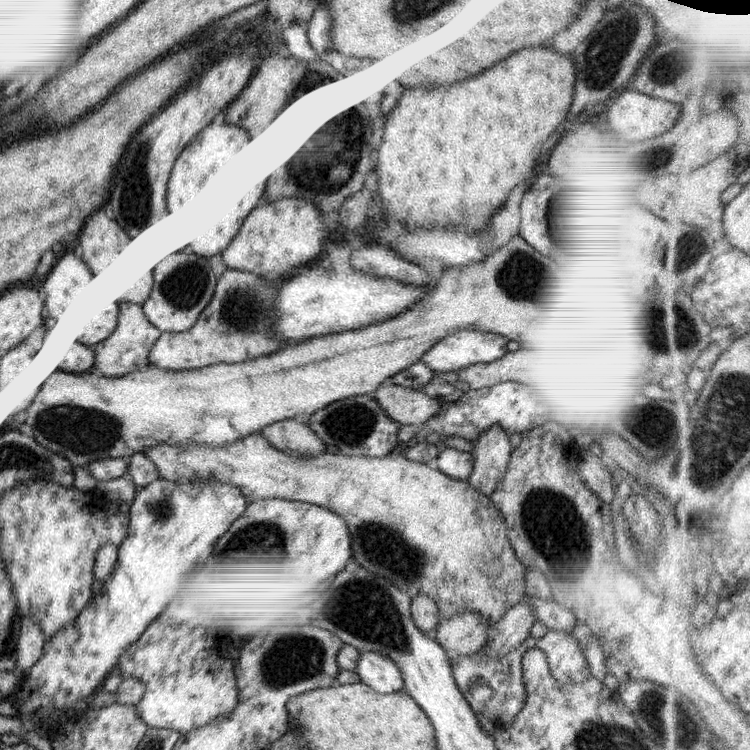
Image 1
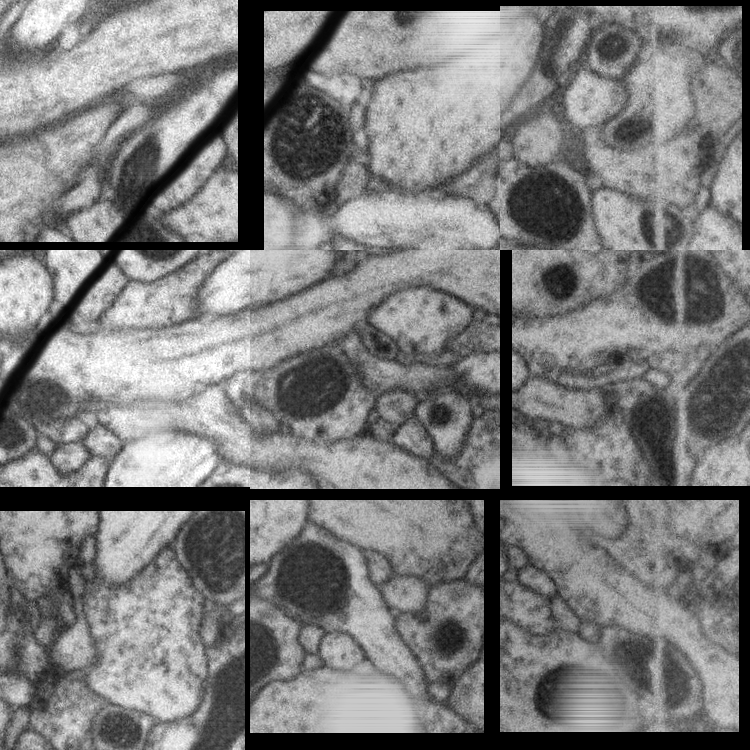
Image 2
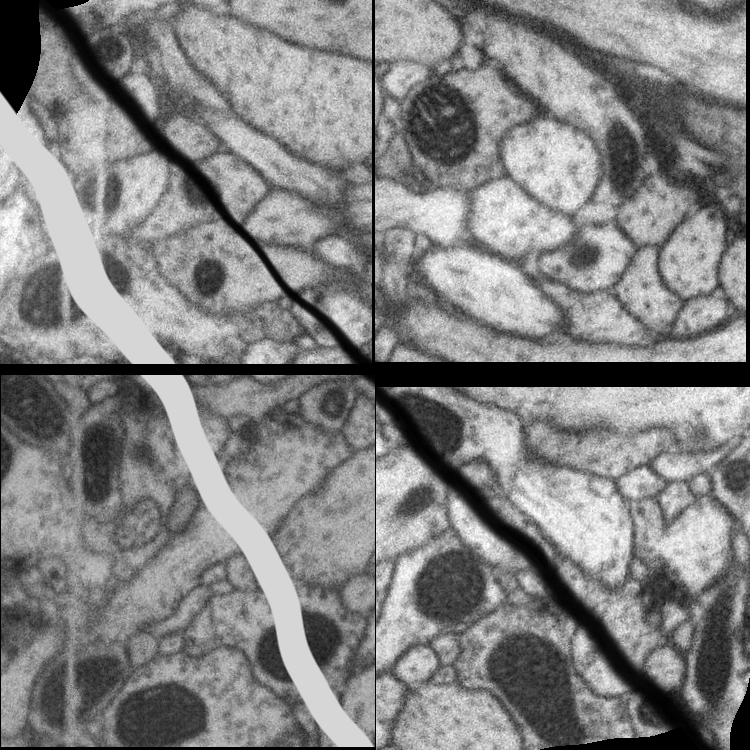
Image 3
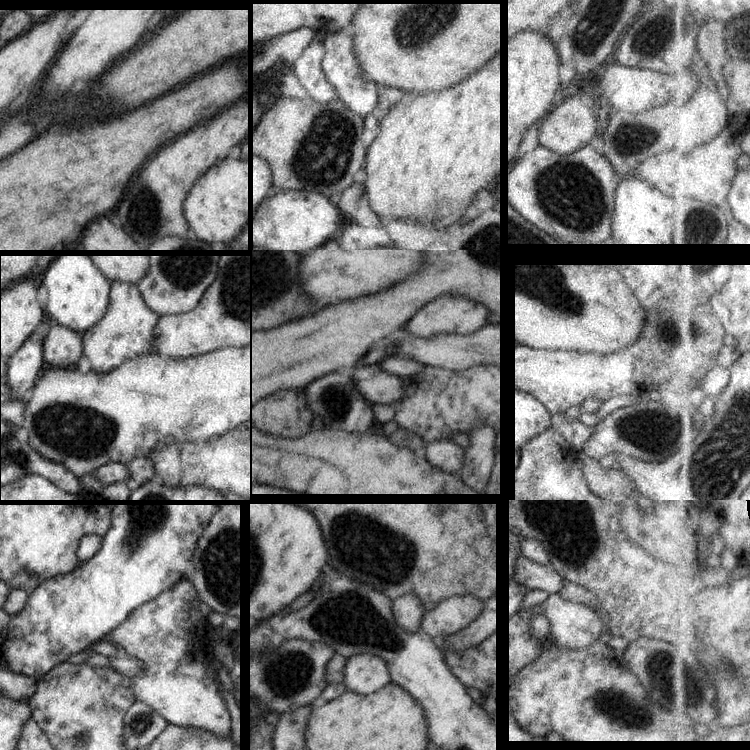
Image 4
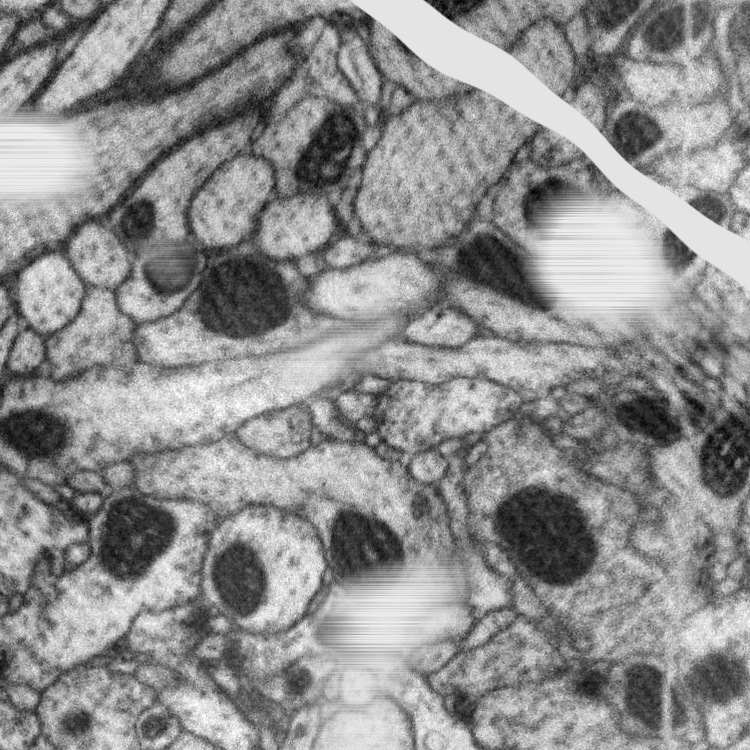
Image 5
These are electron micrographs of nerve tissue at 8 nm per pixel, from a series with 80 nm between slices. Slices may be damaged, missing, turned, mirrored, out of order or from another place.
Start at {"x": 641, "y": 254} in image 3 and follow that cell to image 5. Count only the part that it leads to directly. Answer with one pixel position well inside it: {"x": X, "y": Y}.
{"x": 101, "y": 336}

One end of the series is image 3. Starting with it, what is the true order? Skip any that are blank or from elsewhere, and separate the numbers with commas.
3, 2, 1, 4, 5

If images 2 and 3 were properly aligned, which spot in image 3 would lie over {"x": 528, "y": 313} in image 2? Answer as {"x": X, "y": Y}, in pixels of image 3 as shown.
{"x": 245, "y": 306}

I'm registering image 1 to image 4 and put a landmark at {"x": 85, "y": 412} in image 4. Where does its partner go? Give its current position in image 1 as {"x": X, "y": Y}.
{"x": 93, "y": 413}

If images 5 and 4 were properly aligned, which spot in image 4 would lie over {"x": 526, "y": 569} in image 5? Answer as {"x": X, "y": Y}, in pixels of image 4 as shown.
{"x": 558, "y": 554}

